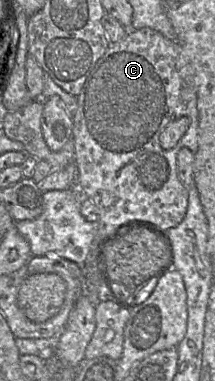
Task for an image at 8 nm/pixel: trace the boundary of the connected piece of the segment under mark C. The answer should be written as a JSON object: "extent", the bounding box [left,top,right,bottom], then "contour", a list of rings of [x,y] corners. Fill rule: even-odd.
{"extent":[72,27,198,277],"contour":[[[148,27],[129,29],[122,40],[109,45],[76,97],[78,107],[72,117],[72,139],[75,145],[77,189],[98,208],[94,240],[94,243],[98,243],[96,263],[99,272],[105,277],[102,245],[108,242],[117,229],[132,221],[143,220],[168,230],[184,219],[189,192],[178,178],[177,154],[183,147],[193,153],[198,149],[195,70],[188,54],[177,40],[169,40]],[[181,117],[190,119],[186,132],[172,149],[163,149],[159,143],[161,132],[170,122]]]}

